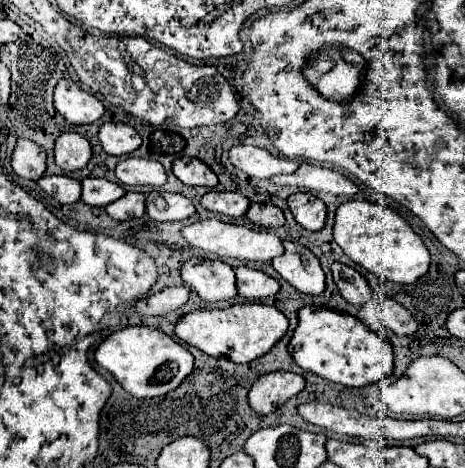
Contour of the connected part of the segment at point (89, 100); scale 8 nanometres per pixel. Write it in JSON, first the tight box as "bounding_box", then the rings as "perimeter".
{"bounding_box":[55,79,105,125],"perimeter":[[[61,79],[55,87],[55,109],[71,125],[95,123],[105,113],[103,103],[95,95],[79,89],[73,81],[67,79]]]}

